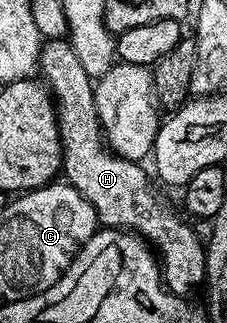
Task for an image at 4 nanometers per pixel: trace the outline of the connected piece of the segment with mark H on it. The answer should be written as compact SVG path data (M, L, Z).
M66 38L46 40L41 50L39 50L37 71L47 90L50 91L51 97L55 101L55 112L59 115L59 136L63 146L61 171L65 176L66 182L70 183L73 189L77 189L77 193L81 193L81 197L85 197L85 201L89 201L89 205L97 213L100 224L104 228L122 229L138 233L142 238L146 239L157 256L157 262L161 268L163 286L173 295L191 297L187 295L193 294L198 287L200 290L207 278L207 253L204 240L201 235L199 239L198 233L186 223L188 220L178 210L175 212L151 188L152 176L149 171L149 176L147 176L147 171L143 168L144 164L142 162L114 154L111 148L108 147L103 134L103 126L97 117L95 83L89 77L89 73L85 73L84 67L81 66L81 60L78 59L75 50L71 48L70 42Z

